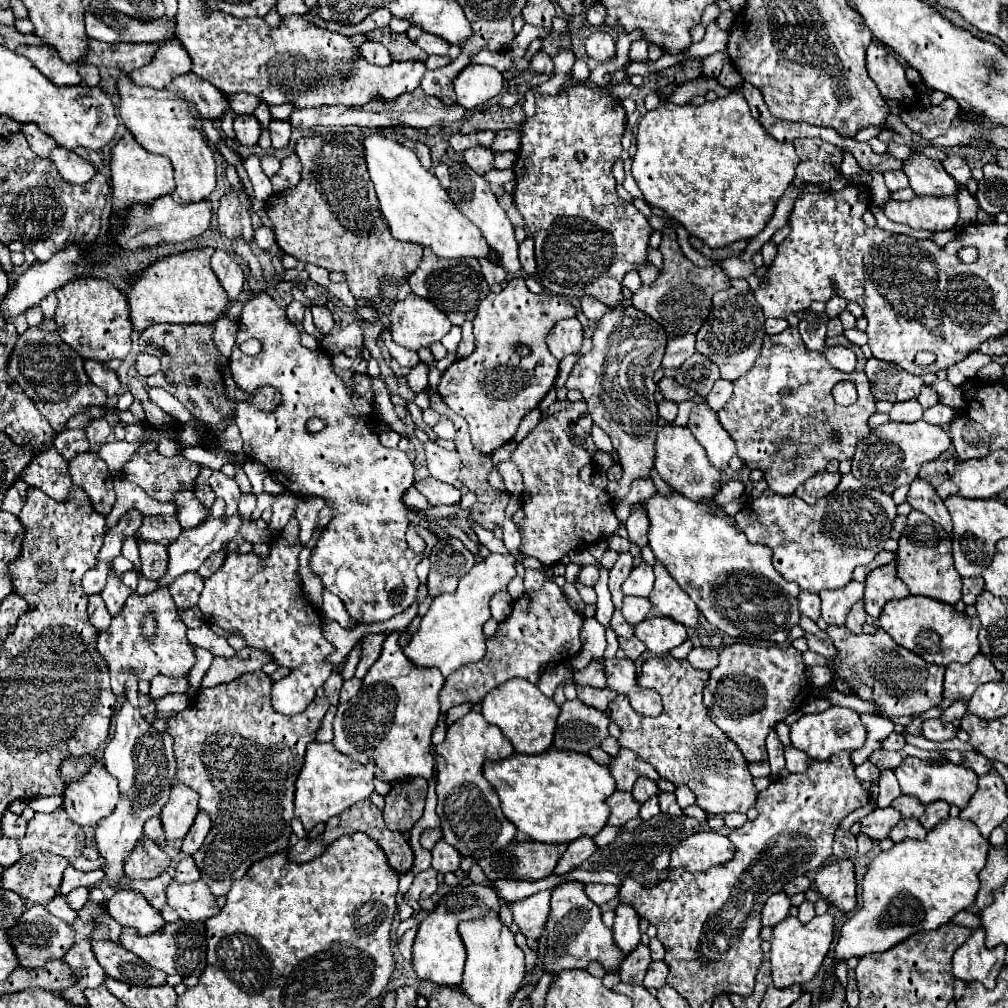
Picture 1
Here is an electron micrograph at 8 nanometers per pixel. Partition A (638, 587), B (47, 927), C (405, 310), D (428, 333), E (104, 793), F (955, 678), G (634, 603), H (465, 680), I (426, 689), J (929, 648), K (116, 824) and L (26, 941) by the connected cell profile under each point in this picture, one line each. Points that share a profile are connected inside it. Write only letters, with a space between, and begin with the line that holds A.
A
B L
C D
E
F
G
H
I
J
K

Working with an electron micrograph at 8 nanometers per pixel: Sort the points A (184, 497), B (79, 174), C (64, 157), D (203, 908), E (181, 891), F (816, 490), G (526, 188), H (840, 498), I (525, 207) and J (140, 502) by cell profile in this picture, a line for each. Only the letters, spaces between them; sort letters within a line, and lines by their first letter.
A
B C
D E
F
G I
H
J

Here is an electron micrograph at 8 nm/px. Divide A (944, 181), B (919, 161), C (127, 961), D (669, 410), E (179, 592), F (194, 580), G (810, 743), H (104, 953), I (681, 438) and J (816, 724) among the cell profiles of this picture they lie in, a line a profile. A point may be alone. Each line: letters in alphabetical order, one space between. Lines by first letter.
A B
C H
D
E F
G J
I

